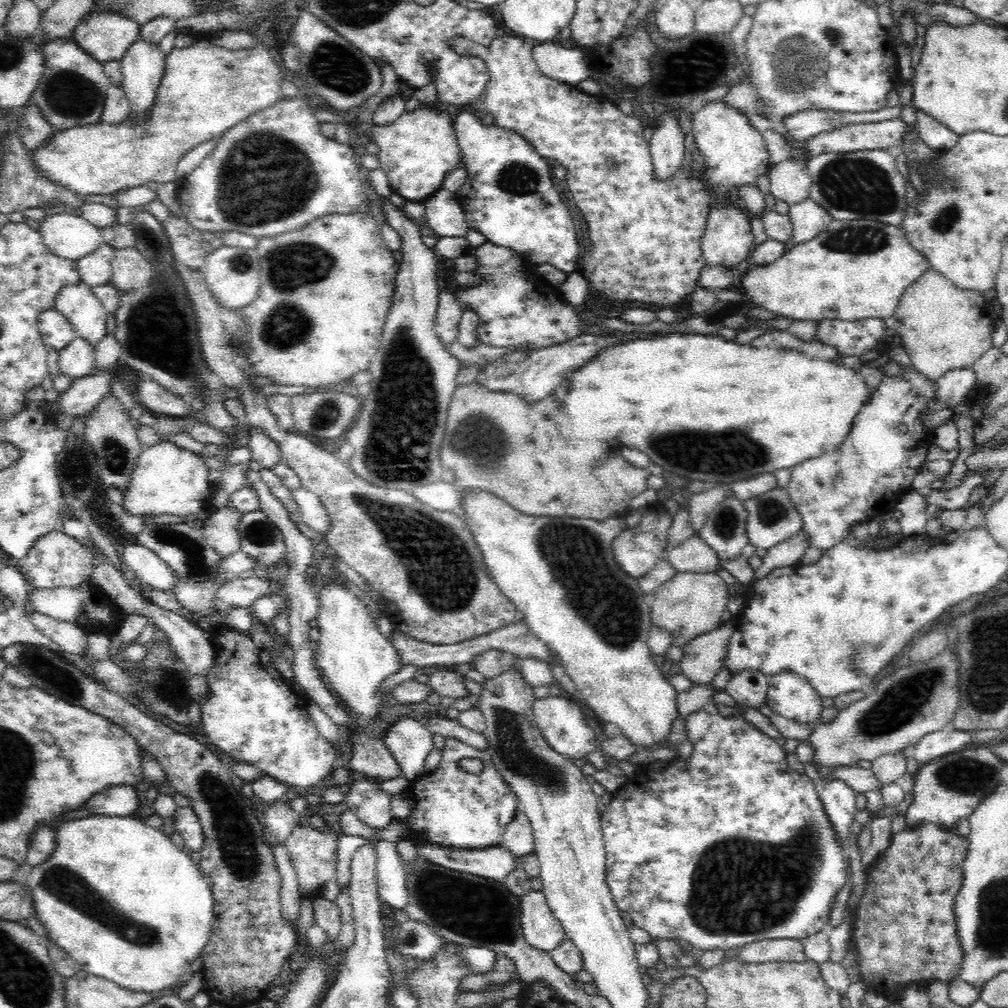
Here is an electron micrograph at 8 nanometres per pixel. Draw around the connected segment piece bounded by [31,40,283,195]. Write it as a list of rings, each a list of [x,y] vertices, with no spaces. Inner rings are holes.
[[[198,40],[185,48],[174,47],[166,56],[164,76],[160,80],[154,106],[142,122],[126,118],[122,124],[98,122],[57,130],[31,152],[32,161],[44,178],[84,195],[112,195],[122,189],[147,185],[149,181],[174,182],[178,162],[188,151],[202,142],[220,137],[235,124],[276,104],[282,98],[282,79],[280,66],[272,59],[268,46],[261,41],[256,41],[252,48],[240,50],[228,50],[212,44],[210,40]]]

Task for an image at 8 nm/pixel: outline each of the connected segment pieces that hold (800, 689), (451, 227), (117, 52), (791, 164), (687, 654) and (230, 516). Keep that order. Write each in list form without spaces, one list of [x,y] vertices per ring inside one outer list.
[[[792,671],[769,677],[765,704],[773,712],[800,724],[817,725],[824,710],[822,697],[816,694],[810,681]]]
[[[444,188],[436,190],[425,204],[423,222],[429,224],[432,232],[442,236],[465,236],[468,232],[468,221],[458,205],[456,193]]]
[[[96,12],[76,26],[73,39],[94,59],[105,63],[122,60],[141,36],[141,25],[118,13]]]
[[[796,159],[784,160],[770,169],[768,177],[770,181],[770,191],[776,199],[787,202],[790,207],[798,204],[798,202],[808,200],[812,177],[810,176],[806,163],[802,164],[802,162],[798,162]]]
[[[726,618],[726,620],[714,630],[697,636],[693,642],[684,645],[683,657],[681,659],[680,668],[682,676],[689,678],[693,684],[706,685],[712,682],[712,679],[721,672],[721,668],[725,666],[726,656],[729,652],[730,636],[736,630],[734,619]]]
[[[231,505],[211,514],[205,522],[199,525],[204,533],[206,544],[222,557],[230,556],[230,554],[241,550],[237,526],[242,518],[242,513]]]

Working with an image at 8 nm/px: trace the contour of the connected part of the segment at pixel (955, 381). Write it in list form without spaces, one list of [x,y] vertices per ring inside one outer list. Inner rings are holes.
[[[972,368],[955,369],[936,381],[936,401],[952,411],[975,389],[976,373]]]

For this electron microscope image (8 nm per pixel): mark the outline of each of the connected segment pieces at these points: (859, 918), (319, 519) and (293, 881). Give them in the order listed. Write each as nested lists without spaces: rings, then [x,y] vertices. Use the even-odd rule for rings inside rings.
[[[926,822],[918,828],[907,828],[893,834],[892,844],[884,856],[867,868],[865,894],[854,912],[853,942],[858,955],[861,980],[868,988],[891,1002],[899,999],[900,986],[925,984],[930,980],[951,982],[960,976],[964,953],[957,935],[954,904],[964,884],[963,864],[968,854],[969,840],[956,828],[944,829]]]
[[[304,487],[292,490],[293,500],[299,507],[303,521],[316,532],[326,535],[330,530],[331,517],[316,493]]]
[[[285,845],[273,846],[274,861],[277,864],[278,872],[281,876],[281,892],[280,900],[282,904],[282,915],[288,923],[298,920],[300,915],[300,893],[298,885],[298,877],[296,871],[292,867],[290,857],[288,857],[288,849]]]

